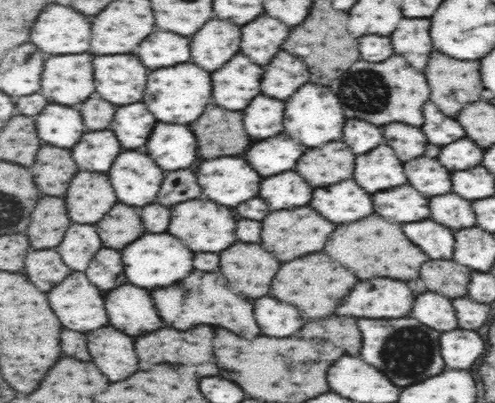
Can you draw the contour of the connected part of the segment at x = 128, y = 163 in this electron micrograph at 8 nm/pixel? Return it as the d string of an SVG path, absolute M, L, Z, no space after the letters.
M123 151L109 169L109 179L121 203L149 205L155 203L165 175L149 155Z

